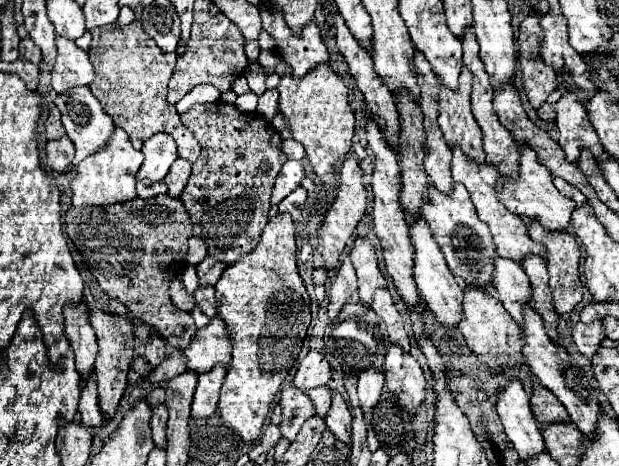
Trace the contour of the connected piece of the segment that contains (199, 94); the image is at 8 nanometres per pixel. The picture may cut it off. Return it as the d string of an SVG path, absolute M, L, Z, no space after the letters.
M210 84L198 85L198 87L194 87L194 89L176 105L176 111L178 111L178 113L184 113L184 111L188 111L192 105L196 105L196 103L210 103L210 101L216 101L218 97L220 97L220 91L214 89L214 87L210 87Z

